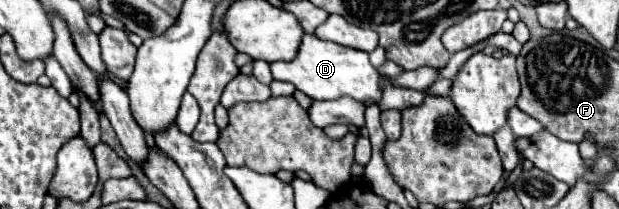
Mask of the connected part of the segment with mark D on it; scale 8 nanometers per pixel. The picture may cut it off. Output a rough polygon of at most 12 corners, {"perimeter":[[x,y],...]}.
{"perimeter":[[303,37],[273,79],[311,99],[379,103],[369,53]]}

